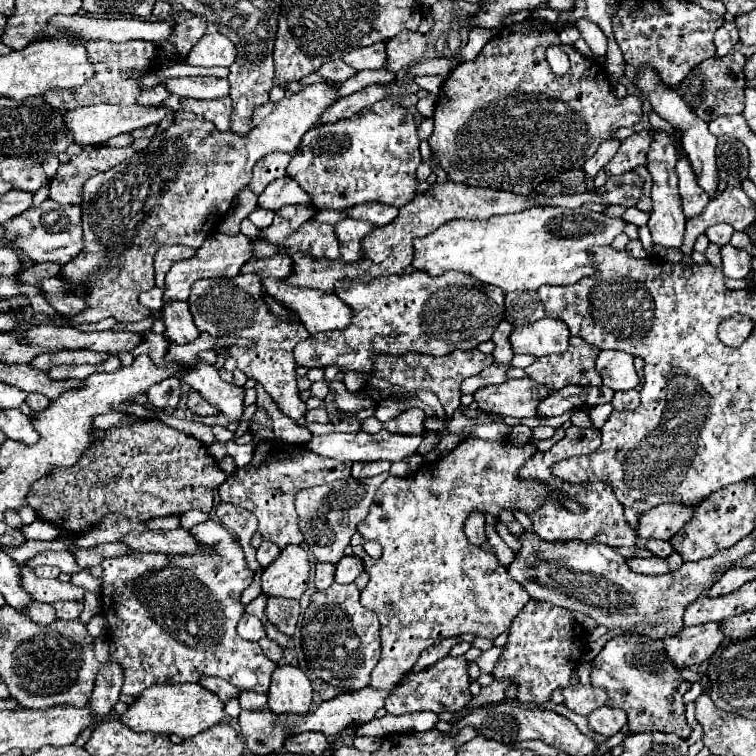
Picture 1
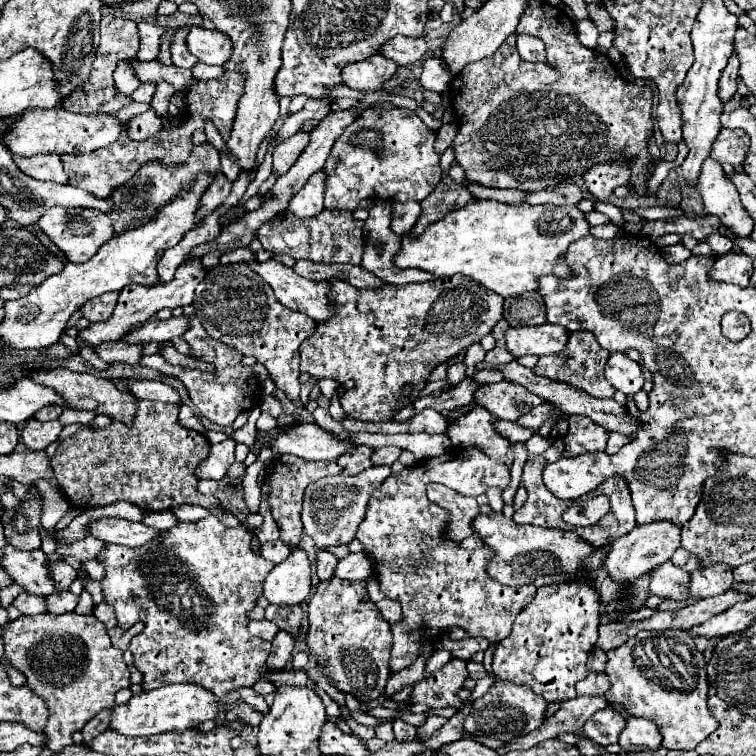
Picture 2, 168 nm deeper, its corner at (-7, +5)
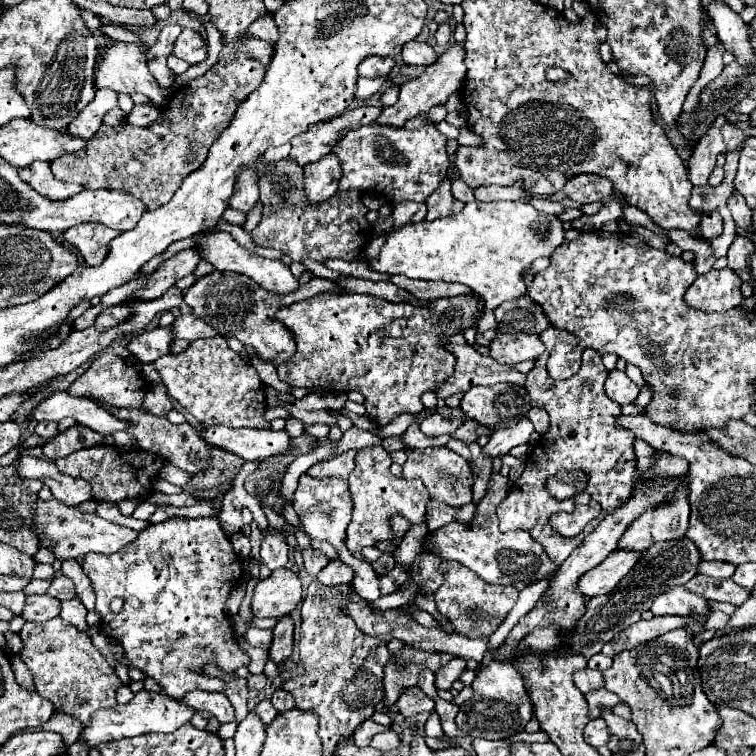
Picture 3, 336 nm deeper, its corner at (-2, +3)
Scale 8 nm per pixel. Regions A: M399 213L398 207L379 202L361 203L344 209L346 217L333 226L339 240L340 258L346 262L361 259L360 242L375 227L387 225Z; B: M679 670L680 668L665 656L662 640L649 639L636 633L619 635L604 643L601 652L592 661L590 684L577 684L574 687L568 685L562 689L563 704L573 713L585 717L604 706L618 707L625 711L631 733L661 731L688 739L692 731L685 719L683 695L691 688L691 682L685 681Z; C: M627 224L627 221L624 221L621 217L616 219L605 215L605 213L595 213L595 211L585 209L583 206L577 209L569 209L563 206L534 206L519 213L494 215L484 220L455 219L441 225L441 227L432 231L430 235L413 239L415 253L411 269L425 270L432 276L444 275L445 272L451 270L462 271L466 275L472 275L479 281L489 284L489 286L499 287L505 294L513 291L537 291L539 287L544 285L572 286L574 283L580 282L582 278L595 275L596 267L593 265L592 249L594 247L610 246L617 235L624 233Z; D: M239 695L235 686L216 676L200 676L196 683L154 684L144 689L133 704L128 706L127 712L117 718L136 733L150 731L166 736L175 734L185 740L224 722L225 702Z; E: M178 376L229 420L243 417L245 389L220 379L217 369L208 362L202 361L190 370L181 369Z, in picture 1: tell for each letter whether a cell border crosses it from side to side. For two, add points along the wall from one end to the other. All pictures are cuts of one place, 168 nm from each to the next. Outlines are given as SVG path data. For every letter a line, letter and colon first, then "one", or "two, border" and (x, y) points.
A: two, border (346, 216), (368, 220), (375, 226)
B: two, border (590, 684), (601, 688), (606, 693), (606, 705)
C: one
D: two, border (198, 681), (212, 691), (224, 704)
E: one

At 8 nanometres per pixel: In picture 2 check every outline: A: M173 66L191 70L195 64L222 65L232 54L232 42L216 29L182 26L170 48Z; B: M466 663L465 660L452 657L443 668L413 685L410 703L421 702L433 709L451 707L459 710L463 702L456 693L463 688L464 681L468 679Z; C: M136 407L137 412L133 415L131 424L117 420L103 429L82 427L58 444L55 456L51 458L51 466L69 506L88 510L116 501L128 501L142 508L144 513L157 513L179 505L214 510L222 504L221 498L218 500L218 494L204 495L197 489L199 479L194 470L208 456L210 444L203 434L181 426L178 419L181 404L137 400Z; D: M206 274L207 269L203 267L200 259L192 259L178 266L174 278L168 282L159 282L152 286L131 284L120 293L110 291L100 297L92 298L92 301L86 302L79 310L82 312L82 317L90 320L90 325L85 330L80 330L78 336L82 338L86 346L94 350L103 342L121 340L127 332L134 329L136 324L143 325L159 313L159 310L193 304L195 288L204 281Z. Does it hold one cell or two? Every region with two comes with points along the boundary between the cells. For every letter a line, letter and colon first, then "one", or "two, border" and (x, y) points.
A: two, border (189, 26), (185, 35), (185, 46), (199, 61)
B: one
C: one
D: two, border (119, 293), (111, 314), (106, 319), (90, 323)

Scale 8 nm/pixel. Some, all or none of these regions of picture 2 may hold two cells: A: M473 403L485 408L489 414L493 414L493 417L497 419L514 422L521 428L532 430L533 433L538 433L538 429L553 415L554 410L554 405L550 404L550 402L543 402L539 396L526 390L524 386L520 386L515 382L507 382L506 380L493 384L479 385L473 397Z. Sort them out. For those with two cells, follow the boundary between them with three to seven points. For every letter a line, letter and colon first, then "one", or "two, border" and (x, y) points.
A: two, border (542, 403), (523, 413), (514, 422)

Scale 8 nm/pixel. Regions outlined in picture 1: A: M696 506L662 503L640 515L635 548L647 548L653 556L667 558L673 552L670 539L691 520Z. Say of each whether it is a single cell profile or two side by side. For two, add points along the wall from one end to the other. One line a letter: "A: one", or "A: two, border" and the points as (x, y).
A: two, border (669, 540), (651, 537), (646, 542), (646, 547)

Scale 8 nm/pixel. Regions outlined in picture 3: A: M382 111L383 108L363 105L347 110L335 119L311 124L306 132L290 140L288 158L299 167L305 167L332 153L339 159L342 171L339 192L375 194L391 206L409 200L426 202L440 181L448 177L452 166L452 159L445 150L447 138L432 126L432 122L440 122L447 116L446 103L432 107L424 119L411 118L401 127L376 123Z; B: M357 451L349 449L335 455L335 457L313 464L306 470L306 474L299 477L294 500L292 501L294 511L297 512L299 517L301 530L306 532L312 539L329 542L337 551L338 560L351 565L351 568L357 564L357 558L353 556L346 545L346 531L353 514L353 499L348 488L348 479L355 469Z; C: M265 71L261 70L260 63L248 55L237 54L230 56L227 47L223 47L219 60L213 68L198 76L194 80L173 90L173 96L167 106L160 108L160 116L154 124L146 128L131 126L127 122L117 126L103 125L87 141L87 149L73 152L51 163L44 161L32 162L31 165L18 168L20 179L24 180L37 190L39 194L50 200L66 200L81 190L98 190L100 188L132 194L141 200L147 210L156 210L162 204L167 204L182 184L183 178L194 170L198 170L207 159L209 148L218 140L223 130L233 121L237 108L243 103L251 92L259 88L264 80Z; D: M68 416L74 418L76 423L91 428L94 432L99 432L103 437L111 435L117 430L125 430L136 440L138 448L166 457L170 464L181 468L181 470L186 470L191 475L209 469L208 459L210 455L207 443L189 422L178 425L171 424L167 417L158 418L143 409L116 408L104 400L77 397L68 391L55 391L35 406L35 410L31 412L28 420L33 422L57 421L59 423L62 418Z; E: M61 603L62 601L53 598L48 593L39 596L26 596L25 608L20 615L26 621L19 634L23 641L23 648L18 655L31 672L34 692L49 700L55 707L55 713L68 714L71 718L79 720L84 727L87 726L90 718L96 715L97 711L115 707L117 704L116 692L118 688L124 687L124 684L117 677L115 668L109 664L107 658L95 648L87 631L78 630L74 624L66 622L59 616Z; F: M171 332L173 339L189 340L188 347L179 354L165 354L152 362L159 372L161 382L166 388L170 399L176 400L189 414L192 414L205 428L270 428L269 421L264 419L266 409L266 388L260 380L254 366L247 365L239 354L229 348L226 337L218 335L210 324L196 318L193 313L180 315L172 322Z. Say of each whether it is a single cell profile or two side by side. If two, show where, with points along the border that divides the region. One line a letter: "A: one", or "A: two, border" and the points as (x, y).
A: two, border (375, 123), (362, 124), (355, 129), (347, 131), (332, 146), (331, 152)
B: two, border (306, 475), (317, 478), (335, 476), (347, 480)
C: two, border (50, 163), (50, 171), (58, 179), (78, 183), (84, 188)
D: two, border (93, 400), (119, 419), (124, 424), (124, 429)
E: two, border (58, 616), (41, 622), (26, 622)
F: two, border (217, 335), (194, 339), (190, 343)

